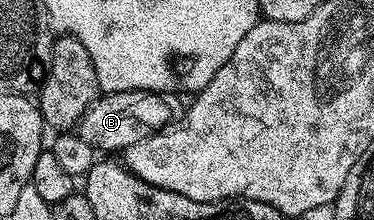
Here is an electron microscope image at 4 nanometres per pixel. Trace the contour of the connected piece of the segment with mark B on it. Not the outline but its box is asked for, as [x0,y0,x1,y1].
[76,90,184,152]

